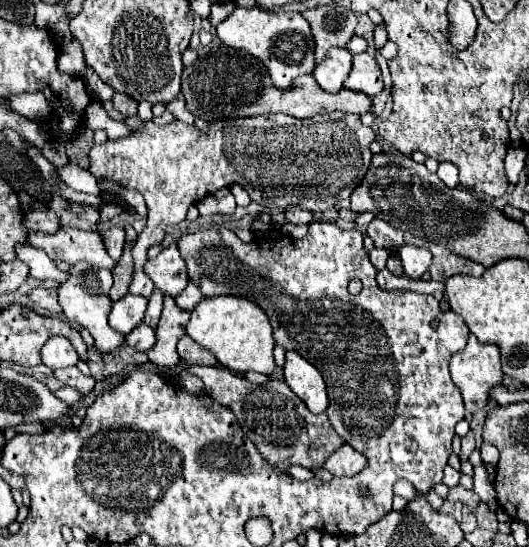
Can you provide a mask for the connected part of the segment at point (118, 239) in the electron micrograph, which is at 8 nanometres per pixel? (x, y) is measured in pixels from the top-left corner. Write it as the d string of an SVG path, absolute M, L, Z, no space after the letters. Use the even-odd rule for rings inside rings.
M118 226L108 228L106 232L102 232L102 242L106 244L106 252L110 254L110 258L118 262L124 248L124 228L118 228Z

